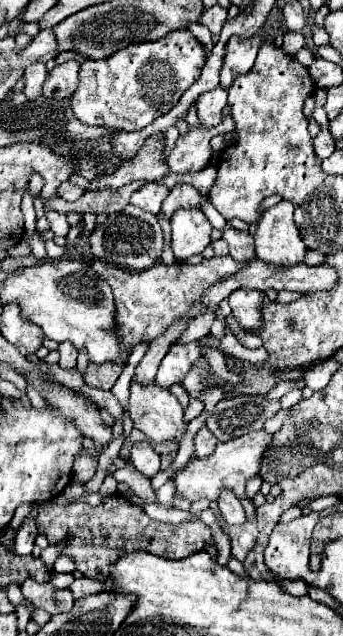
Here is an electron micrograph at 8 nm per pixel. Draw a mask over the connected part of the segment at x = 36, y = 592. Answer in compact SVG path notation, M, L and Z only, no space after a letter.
M28 578L22 584L22 594L26 600L30 600L36 608L46 610L48 614L60 614L68 612L74 606L74 596L70 590L58 590L50 582L40 584Z

